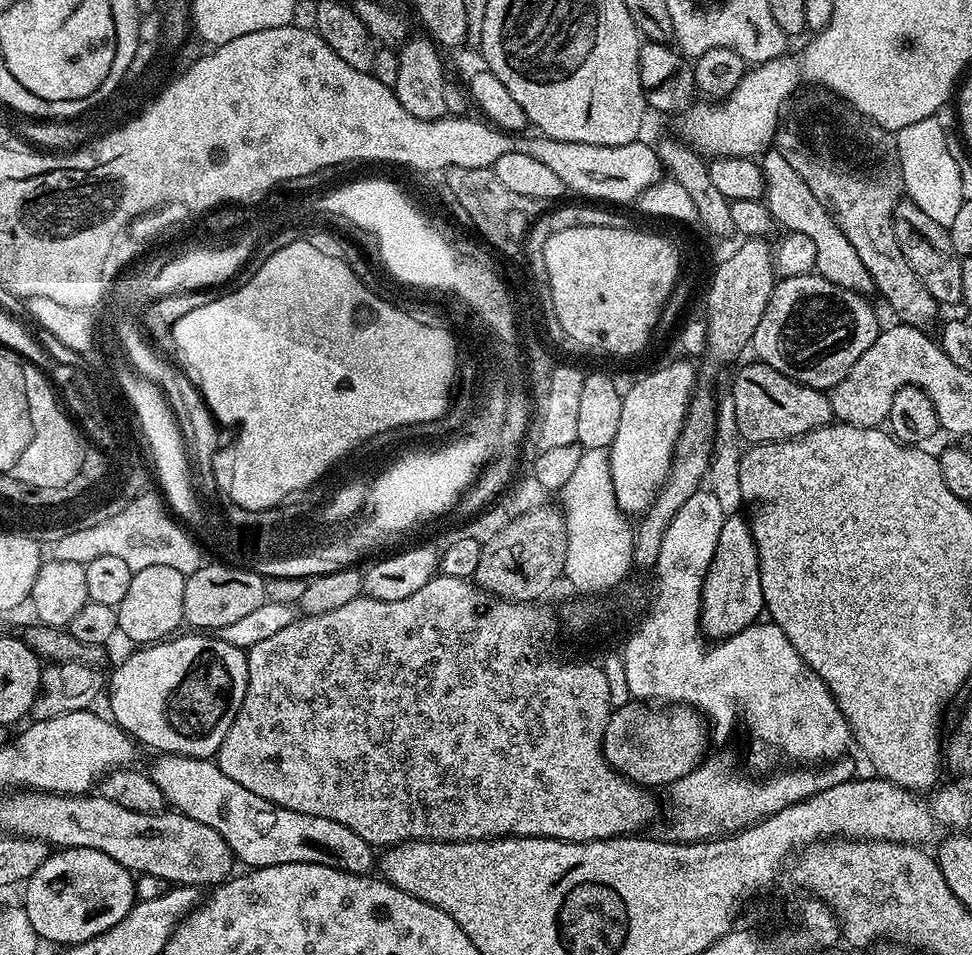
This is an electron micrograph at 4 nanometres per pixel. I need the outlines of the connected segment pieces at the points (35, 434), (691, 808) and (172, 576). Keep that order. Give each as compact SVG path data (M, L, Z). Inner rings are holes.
M20 357L32 436L26 450L19 455L12 472L15 476L28 476L28 482L38 484L38 486L58 486L76 474L78 464L83 458L77 441L80 432L74 420L66 422L64 416L58 412L58 408L54 404L54 400L58 397L57 391L54 386L44 384L44 380L40 378L41 369L39 367L34 369L36 378L28 376L30 365L31 362Z
M712 756L699 764L693 772L686 774L681 780L675 780L670 785L672 792L672 829L666 832L667 839L677 842L695 842L698 840L711 840L725 834L735 834L742 828L751 828L752 825L766 817L772 816L786 806L796 804L819 792L830 790L830 786L838 786L842 782L853 779L857 775L856 764L849 758L841 758L817 767L815 770L796 770L800 772L784 772L781 776L772 776L761 784L752 780L743 780L732 773L732 760L728 756Z
M156 565L133 571L130 586L126 589L126 598L122 598L122 602L115 607L116 627L119 635L133 640L133 645L136 646L147 646L171 637L177 631L175 628L184 624L182 598L184 597L185 579L186 577L182 573L169 566Z

